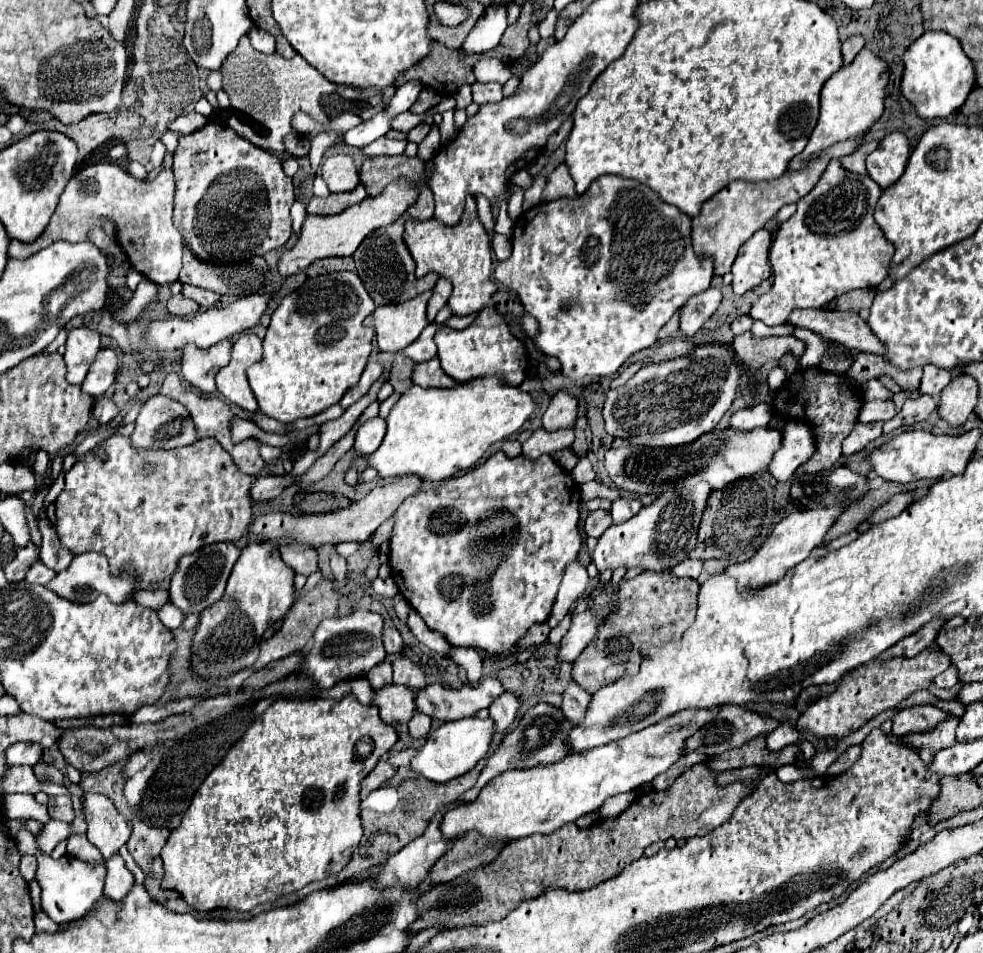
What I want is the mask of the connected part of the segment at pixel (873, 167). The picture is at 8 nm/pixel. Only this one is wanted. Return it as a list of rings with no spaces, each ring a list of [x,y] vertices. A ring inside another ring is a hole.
[[[891,132],[879,142],[877,150],[867,156],[867,172],[881,186],[881,190],[887,190],[905,172],[909,154],[911,148],[905,134]]]

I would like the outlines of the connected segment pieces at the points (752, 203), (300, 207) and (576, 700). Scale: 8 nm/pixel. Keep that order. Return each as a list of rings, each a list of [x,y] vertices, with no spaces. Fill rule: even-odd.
[[[861,138],[833,144],[821,156],[811,160],[807,164],[807,168],[803,168],[799,172],[787,172],[781,178],[771,180],[771,182],[761,182],[761,184],[759,182],[743,182],[743,180],[731,182],[719,194],[709,198],[701,206],[701,212],[695,218],[691,218],[691,240],[693,240],[695,254],[699,254],[701,258],[713,258],[713,274],[715,276],[723,276],[725,272],[729,272],[739,246],[747,238],[751,238],[753,232],[763,228],[777,214],[777,210],[781,210],[785,204],[793,204],[799,198],[803,198],[805,194],[809,194],[809,190],[817,184],[819,176],[823,174],[827,162],[831,158],[841,158],[845,154],[851,154],[859,146],[859,142],[861,142]]]
[[[295,200],[293,208],[291,208],[291,218],[293,218],[293,230],[295,230],[295,234],[299,234],[299,228],[301,228],[305,216],[307,216],[305,202],[303,200]]]
[[[575,682],[569,684],[569,688],[563,692],[563,704],[561,710],[563,714],[575,724],[575,722],[583,722],[585,714],[587,714],[587,706],[591,702],[591,696]]]

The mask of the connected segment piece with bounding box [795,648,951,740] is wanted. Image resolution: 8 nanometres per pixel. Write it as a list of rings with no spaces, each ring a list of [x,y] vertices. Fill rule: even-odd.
[[[929,648],[923,650],[923,654],[919,654],[915,658],[891,658],[883,664],[871,662],[867,666],[859,666],[841,678],[837,692],[811,704],[805,710],[805,714],[799,716],[795,730],[811,732],[821,740],[845,738],[851,732],[865,726],[865,722],[869,722],[877,714],[881,714],[889,708],[895,708],[899,702],[903,702],[917,690],[929,688],[933,678],[937,674],[941,674],[943,670],[947,670],[949,666],[951,666],[951,660],[947,654],[943,654],[943,652],[933,654],[933,652],[929,652]]]

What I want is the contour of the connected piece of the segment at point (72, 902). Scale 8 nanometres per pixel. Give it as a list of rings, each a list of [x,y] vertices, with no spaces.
[[[19,832],[15,842],[23,854],[37,856],[37,862],[39,862],[37,882],[41,886],[41,908],[53,922],[63,924],[63,922],[73,922],[73,920],[83,918],[93,908],[93,904],[101,898],[103,882],[105,882],[105,866],[103,864],[89,864],[89,862],[77,860],[67,854],[59,860],[53,860],[51,856],[43,856],[43,854],[39,854],[31,832]]]

